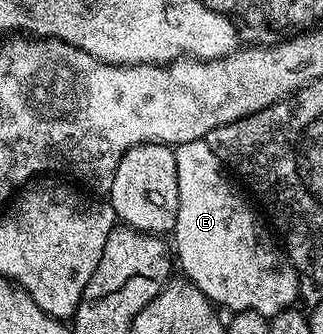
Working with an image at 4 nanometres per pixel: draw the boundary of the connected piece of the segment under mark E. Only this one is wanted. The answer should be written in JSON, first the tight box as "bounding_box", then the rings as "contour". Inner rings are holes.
{"bounding_box":[171,139,299,317],"contour":[[[204,139],[176,144],[173,157],[177,170],[177,216],[171,232],[171,247],[175,252],[175,263],[181,266],[180,274],[193,283],[218,308],[230,307],[230,312],[254,311],[266,317],[278,315],[292,308],[299,299],[297,271],[289,264],[284,254],[273,256],[257,240],[257,223],[245,204],[244,194],[236,195],[233,187],[221,176],[223,165],[211,153]]]}

